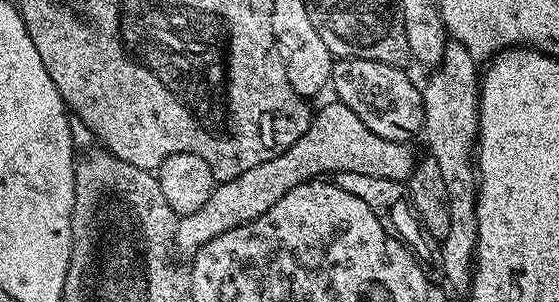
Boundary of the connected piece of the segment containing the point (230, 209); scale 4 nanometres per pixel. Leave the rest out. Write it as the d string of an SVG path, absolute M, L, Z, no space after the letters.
M338 101L330 102L325 104L320 111L318 108L314 112L307 132L296 143L289 145L289 149L285 149L285 153L281 153L261 165L253 165L253 169L241 173L241 177L233 177L229 181L219 183L213 189L209 201L205 201L205 205L201 205L201 209L182 216L175 228L175 251L178 254L187 255L186 257L194 256L195 252L205 246L213 237L261 217L277 200L285 197L285 193L289 193L289 179L299 179L304 185L310 184L314 175L333 177L337 173L365 173L365 177L385 177L400 181L410 179L417 162L417 154L415 155L414 149L410 147L412 145L410 142L377 137L377 133L373 133L373 129L369 129L367 122L361 117L357 117L357 113L353 113L353 109L349 109Z

